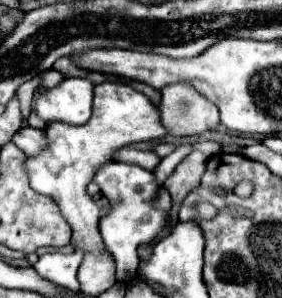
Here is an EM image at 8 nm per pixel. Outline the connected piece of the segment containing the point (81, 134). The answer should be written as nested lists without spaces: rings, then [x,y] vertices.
[[[101,83],[101,85],[95,87],[93,117],[85,125],[71,125],[71,123],[65,123],[65,121],[49,121],[47,123],[47,139],[49,139],[47,149],[37,157],[29,157],[25,167],[27,167],[33,189],[37,189],[37,193],[45,193],[45,195],[53,197],[55,203],[59,205],[59,209],[61,209],[61,215],[71,225],[71,229],[73,229],[73,249],[79,249],[83,253],[105,253],[107,251],[103,237],[99,233],[99,219],[101,219],[99,207],[95,205],[93,197],[87,193],[87,185],[93,181],[97,169],[107,165],[109,161],[113,161],[113,153],[119,147],[125,147],[125,145],[135,143],[135,141],[161,139],[165,135],[167,135],[167,131],[159,121],[159,113],[155,109],[155,105],[143,93],[135,91],[133,87],[117,85],[117,83]]]

